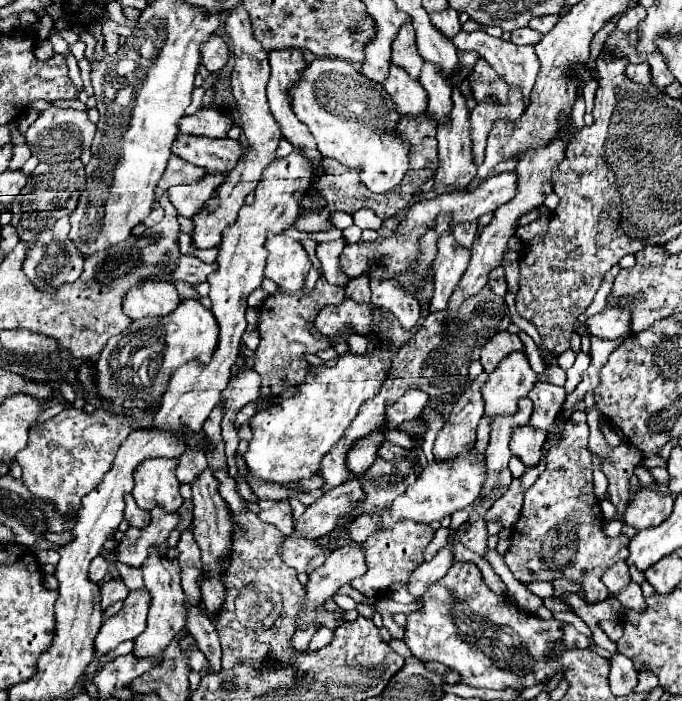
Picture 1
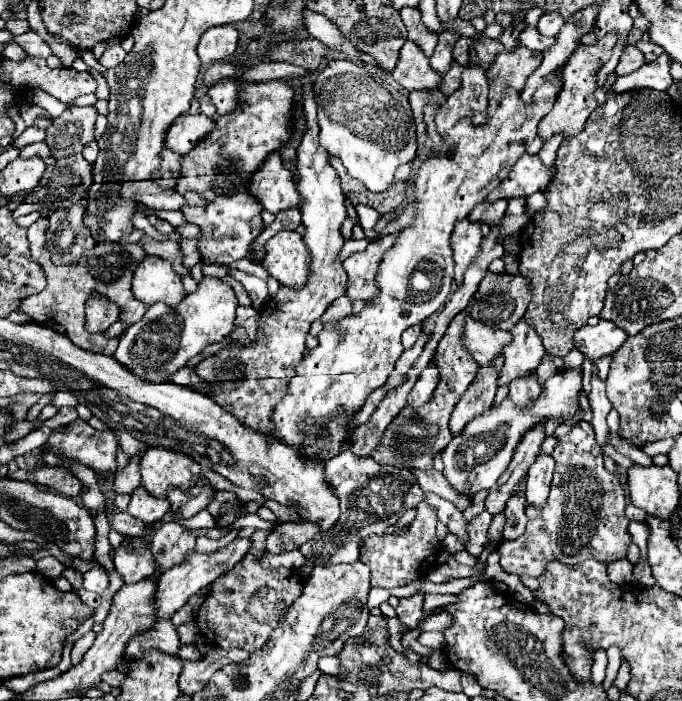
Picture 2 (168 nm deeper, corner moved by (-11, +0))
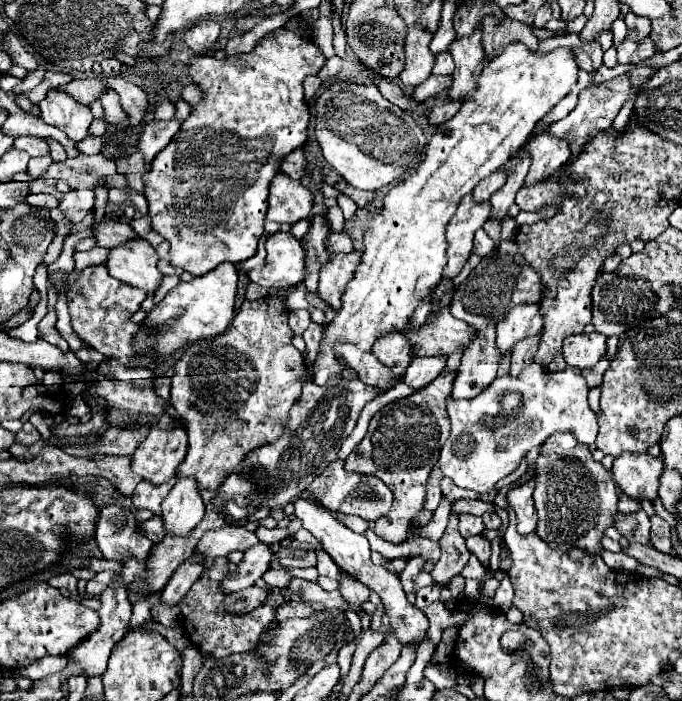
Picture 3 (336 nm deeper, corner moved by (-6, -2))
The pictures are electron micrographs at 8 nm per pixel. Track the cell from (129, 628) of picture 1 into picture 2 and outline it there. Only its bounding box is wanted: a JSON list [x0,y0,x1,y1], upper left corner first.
[158,538,252,618]

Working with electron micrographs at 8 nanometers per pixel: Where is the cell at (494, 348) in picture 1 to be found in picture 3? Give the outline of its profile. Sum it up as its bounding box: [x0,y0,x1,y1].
[403,308,475,356]

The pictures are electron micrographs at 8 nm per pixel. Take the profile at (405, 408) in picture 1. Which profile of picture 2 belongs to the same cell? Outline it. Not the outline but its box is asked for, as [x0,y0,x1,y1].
[408,362,440,406]

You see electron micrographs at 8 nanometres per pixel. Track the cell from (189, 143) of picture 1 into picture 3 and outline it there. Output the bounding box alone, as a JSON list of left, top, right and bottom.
[269,172,313,224]

